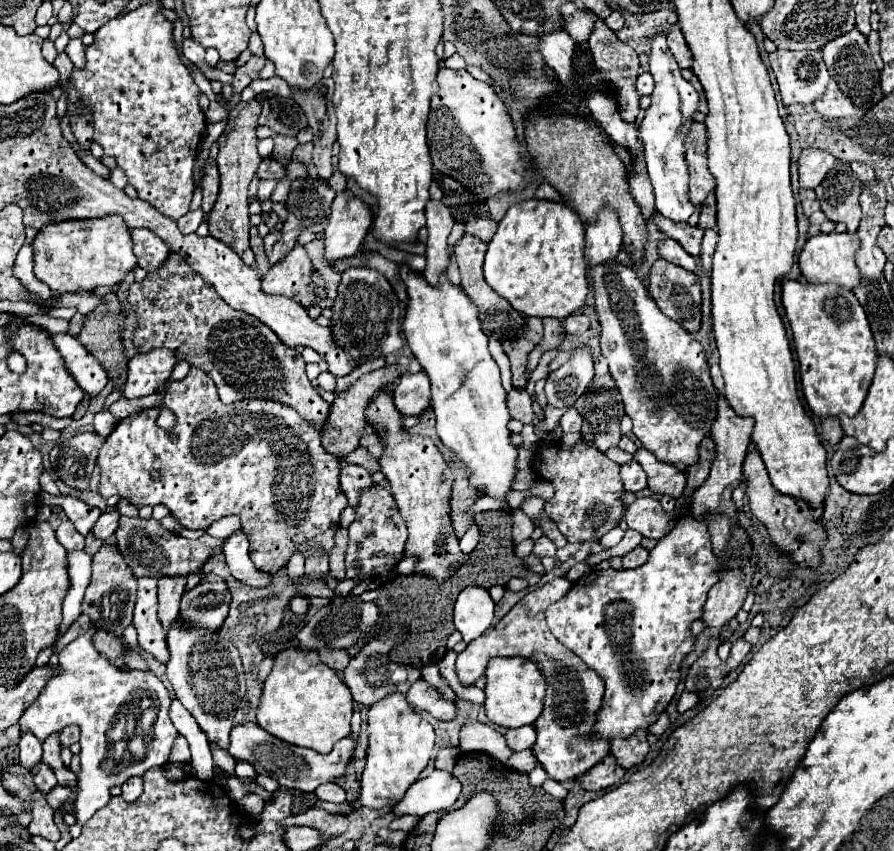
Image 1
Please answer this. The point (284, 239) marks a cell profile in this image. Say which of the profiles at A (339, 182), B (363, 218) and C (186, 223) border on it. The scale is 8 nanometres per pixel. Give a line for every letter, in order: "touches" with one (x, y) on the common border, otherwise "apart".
A: touches (330, 187)
B: touches (330, 213)
C: apart

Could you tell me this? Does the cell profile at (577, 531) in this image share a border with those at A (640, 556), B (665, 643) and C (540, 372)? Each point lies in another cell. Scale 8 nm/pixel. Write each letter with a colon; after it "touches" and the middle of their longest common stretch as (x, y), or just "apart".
A: apart
B: apart
C: apart

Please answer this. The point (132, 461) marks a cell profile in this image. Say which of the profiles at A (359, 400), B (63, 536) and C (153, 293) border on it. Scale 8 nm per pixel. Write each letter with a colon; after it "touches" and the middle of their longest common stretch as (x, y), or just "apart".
A: touches (324, 447)
B: apart
C: touches (255, 397)

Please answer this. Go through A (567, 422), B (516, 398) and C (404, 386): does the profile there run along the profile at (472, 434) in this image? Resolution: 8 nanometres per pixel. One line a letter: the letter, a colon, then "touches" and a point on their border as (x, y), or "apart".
A: apart
B: touches (507, 407)
C: touches (429, 386)

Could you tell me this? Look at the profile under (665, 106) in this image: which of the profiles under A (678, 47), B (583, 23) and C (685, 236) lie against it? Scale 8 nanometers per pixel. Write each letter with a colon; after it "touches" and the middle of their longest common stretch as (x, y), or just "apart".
A: touches (671, 51)
B: apart
C: touches (670, 220)

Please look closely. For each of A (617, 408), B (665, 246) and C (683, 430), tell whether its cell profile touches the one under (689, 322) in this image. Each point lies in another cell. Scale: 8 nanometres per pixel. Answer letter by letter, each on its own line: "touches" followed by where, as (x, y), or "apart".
A: apart
B: touches (676, 264)
C: touches (664, 313)

